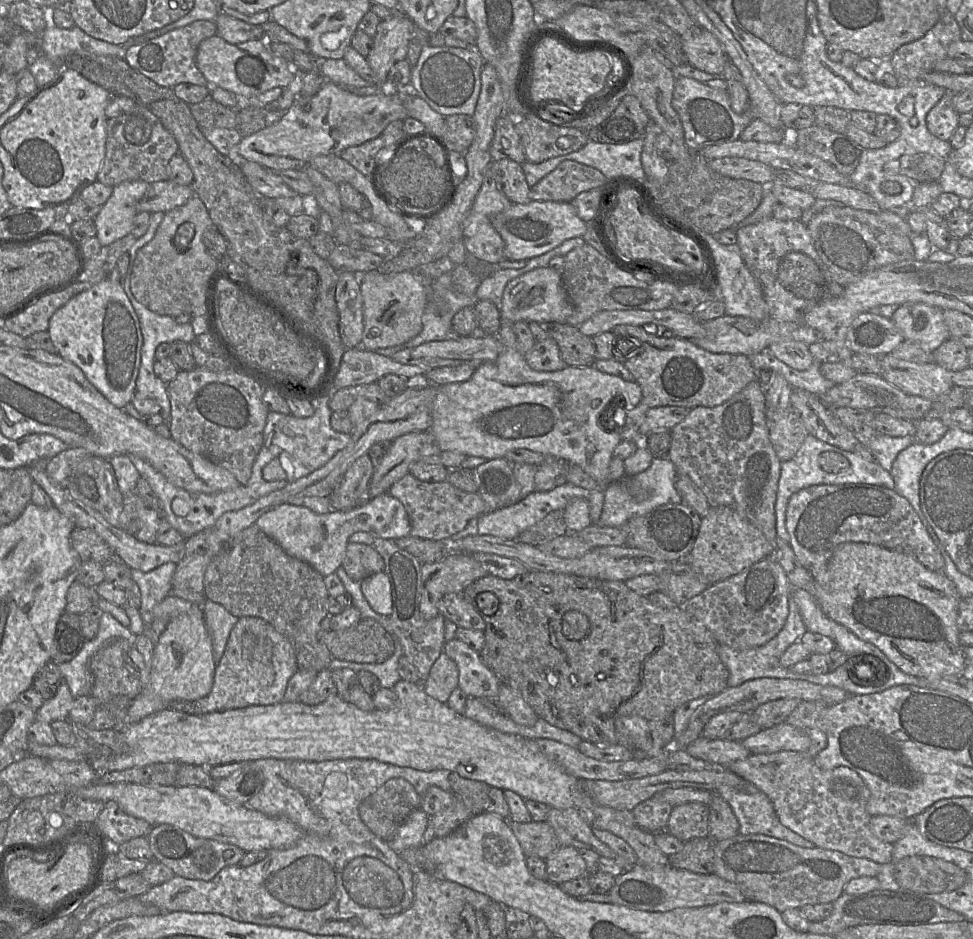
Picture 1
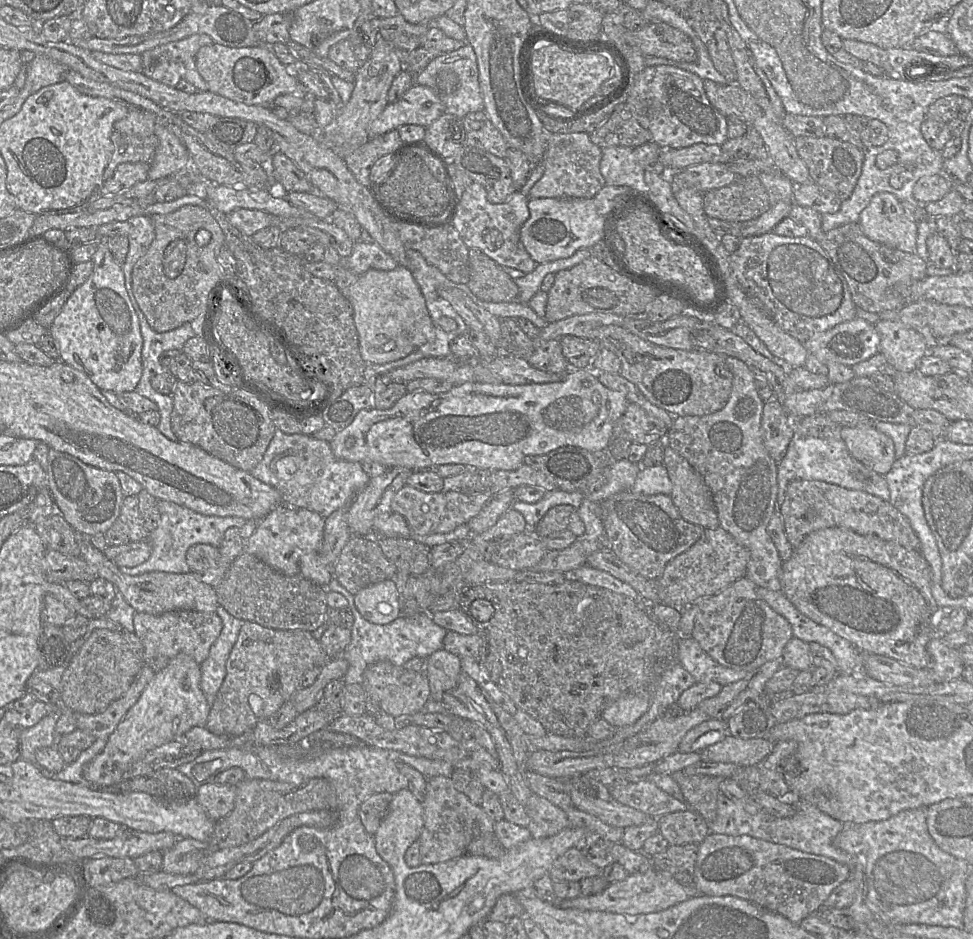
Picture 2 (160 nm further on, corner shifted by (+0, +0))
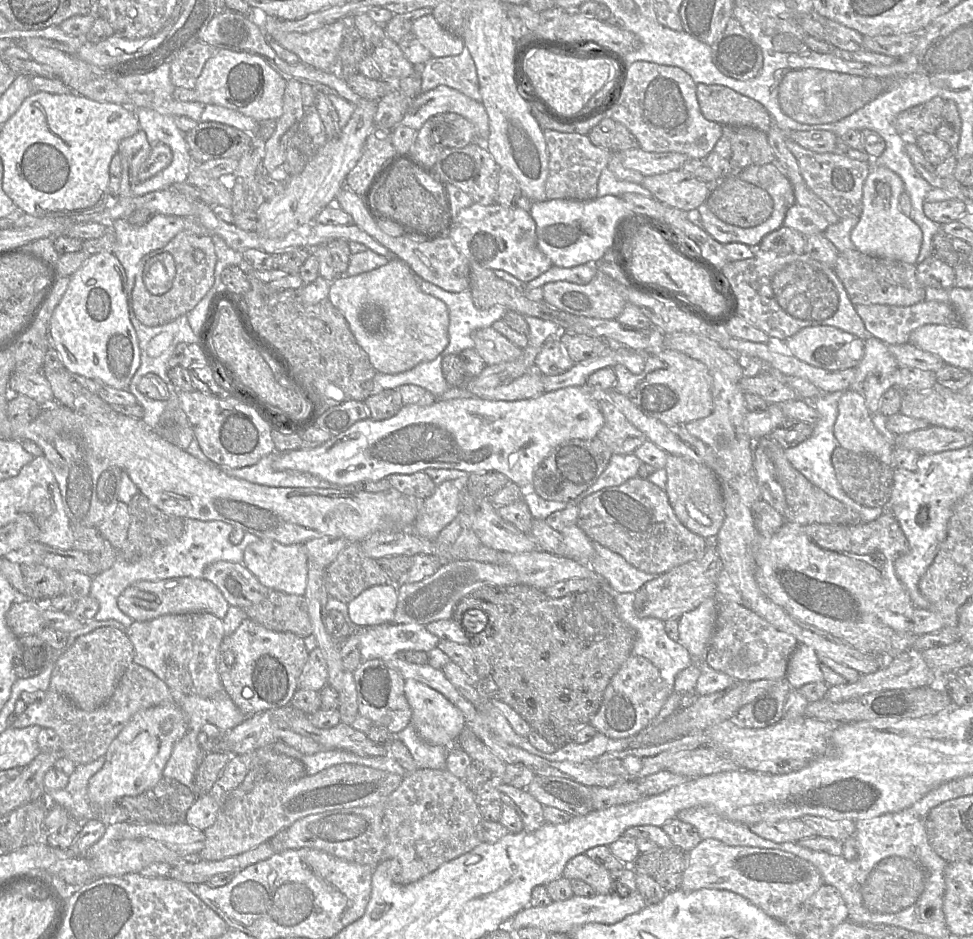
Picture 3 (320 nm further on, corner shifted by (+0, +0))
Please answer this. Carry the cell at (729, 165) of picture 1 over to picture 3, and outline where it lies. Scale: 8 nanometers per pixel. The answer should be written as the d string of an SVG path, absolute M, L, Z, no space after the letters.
M681 169L644 176L641 185L664 205L685 212L698 209L712 191L710 184Z

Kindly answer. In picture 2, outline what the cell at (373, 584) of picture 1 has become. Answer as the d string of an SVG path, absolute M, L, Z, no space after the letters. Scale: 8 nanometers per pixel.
M387 579L360 590L354 597L354 604L361 616L374 624L389 624L401 615L394 579Z

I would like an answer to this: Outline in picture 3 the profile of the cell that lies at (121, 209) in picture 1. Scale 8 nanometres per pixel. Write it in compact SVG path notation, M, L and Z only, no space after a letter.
M113 253L89 256L69 277L68 288L52 313L50 340L71 375L81 375L118 390L128 389L141 363L140 349L129 318L126 273Z

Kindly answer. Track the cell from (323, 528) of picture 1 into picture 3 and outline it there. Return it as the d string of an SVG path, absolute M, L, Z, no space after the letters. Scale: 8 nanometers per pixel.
M258 539L244 551L243 563L270 590L304 595L309 571L309 559L304 544L284 545L274 540Z

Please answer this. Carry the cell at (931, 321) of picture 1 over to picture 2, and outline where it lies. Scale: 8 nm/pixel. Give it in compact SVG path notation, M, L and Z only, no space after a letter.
M880 320L874 327L880 338L880 351L892 372L917 370L919 361L928 353L923 336L903 323Z

